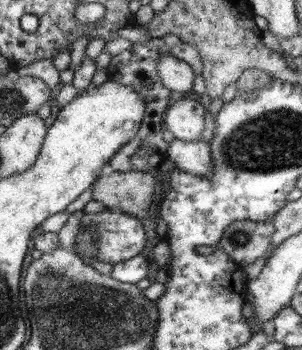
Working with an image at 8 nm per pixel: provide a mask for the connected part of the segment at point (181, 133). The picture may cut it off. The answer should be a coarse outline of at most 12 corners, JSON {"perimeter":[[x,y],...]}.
{"perimeter":[[179,99],[165,110],[165,128],[183,142],[199,141],[204,106]]}

